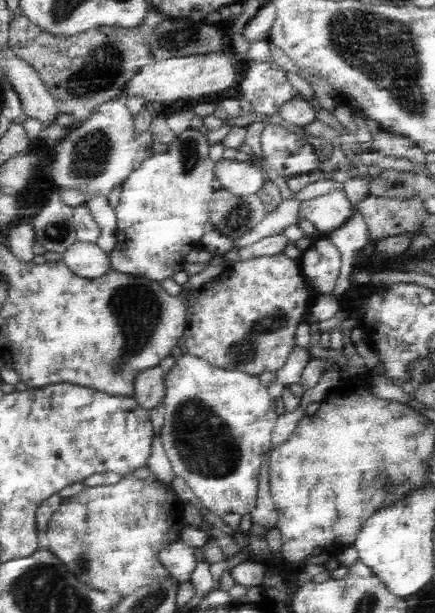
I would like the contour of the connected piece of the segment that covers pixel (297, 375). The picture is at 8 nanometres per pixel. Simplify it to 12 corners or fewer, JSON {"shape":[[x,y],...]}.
{"shape":[[295,346],[276,381],[267,386],[273,400],[281,397],[283,384],[301,382],[303,369],[312,360],[308,348]]}

